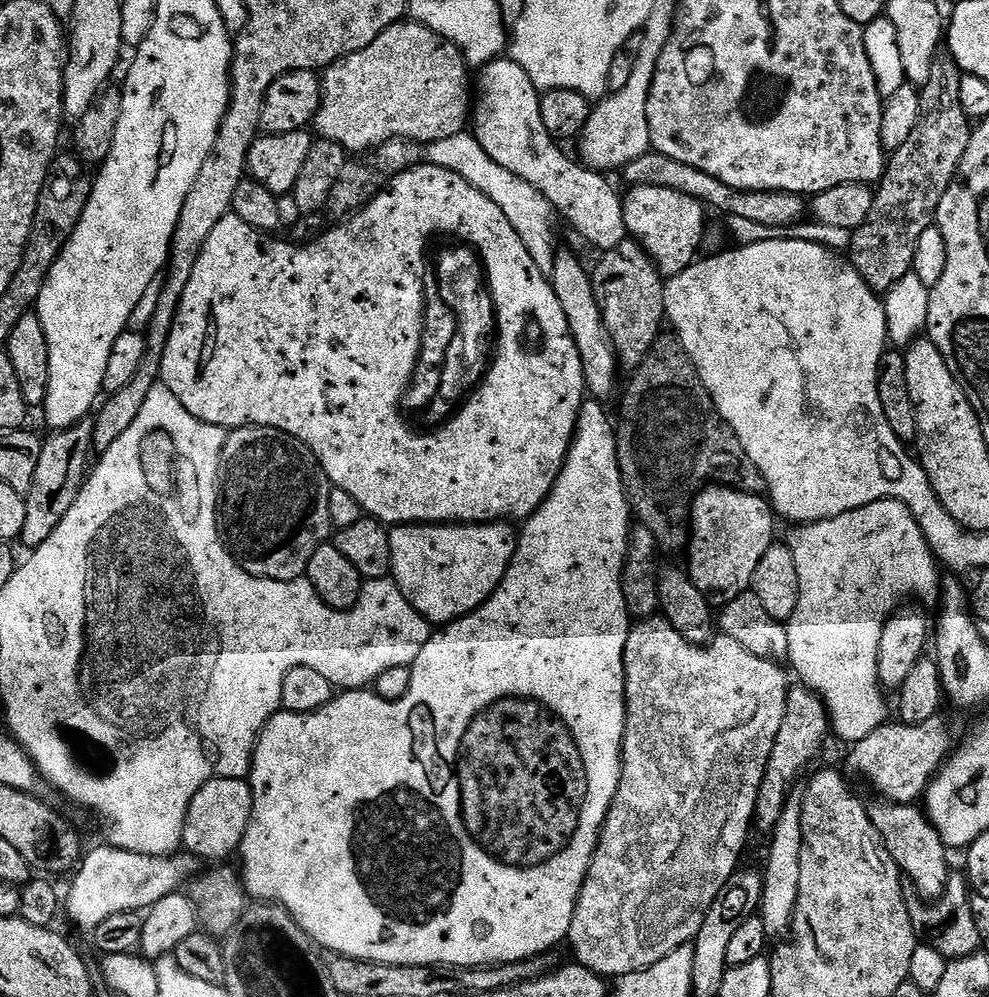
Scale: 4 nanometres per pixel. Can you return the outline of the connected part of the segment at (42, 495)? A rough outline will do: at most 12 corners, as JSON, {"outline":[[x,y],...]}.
{"outline":[[85,418],[41,443],[18,537],[42,546],[94,456]]}

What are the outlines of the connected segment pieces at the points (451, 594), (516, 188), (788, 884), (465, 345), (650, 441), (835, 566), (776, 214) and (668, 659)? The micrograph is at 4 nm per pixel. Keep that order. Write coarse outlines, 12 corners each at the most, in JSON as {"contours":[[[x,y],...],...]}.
{"contours":[[[508,522],[398,524],[391,579],[429,624],[481,608]],[[468,130],[427,145],[426,160],[482,190],[551,273],[558,215],[494,162]],[[803,791],[770,831],[759,915],[769,941],[792,931],[802,875]],[[456,244],[436,286],[457,322],[432,426],[483,379],[496,308],[479,255]],[[679,339],[622,392],[628,507],[685,551],[715,482],[765,491]],[[897,500],[786,537],[791,671],[848,746],[889,723],[878,642],[942,576]],[[650,150],[625,185],[690,194],[705,209],[788,228],[806,216],[799,192],[747,192]],[[629,627],[622,778],[570,922],[619,978],[741,867],[789,673]]]}

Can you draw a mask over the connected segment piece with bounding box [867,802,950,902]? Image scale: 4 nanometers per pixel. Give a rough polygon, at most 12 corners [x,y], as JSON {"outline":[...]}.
{"outline":[[916,804],[867,805],[923,900],[942,898],[950,849]]}

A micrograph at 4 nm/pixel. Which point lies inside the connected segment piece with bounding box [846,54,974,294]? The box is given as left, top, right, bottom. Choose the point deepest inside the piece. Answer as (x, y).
(904, 205)

